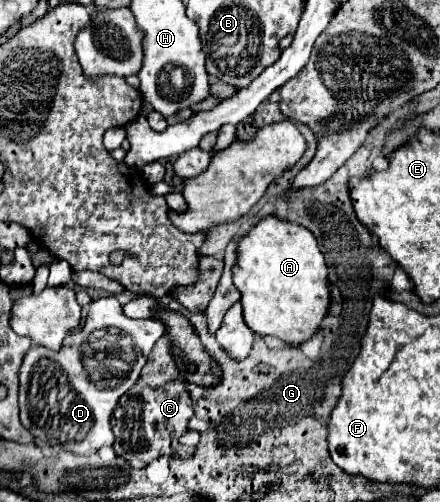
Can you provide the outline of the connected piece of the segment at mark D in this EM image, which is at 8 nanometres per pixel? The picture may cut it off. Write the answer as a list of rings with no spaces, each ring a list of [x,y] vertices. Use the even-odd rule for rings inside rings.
[[[104,296],[90,302],[86,324],[80,332],[70,334],[60,352],[52,352],[42,346],[32,346],[20,366],[20,422],[36,436],[40,434],[48,444],[60,444],[64,450],[86,456],[104,446],[112,446],[114,434],[110,428],[110,414],[116,408],[120,396],[128,392],[140,378],[140,370],[150,354],[154,342],[164,336],[164,324],[158,318],[132,320],[122,312],[116,296]]]

